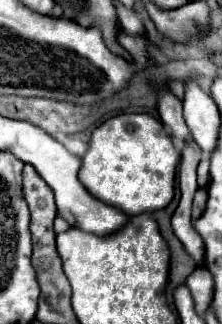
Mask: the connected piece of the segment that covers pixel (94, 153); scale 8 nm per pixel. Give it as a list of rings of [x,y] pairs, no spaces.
[[[121,113],[109,117],[103,125],[93,129],[89,151],[83,157],[83,165],[79,171],[79,179],[85,187],[89,187],[89,193],[93,193],[93,197],[101,199],[111,207],[121,209],[127,217],[131,217],[139,213],[153,213],[171,203],[175,195],[175,175],[179,161],[181,161],[181,151],[175,147],[171,133],[167,133],[165,125],[159,119],[147,113]]]

